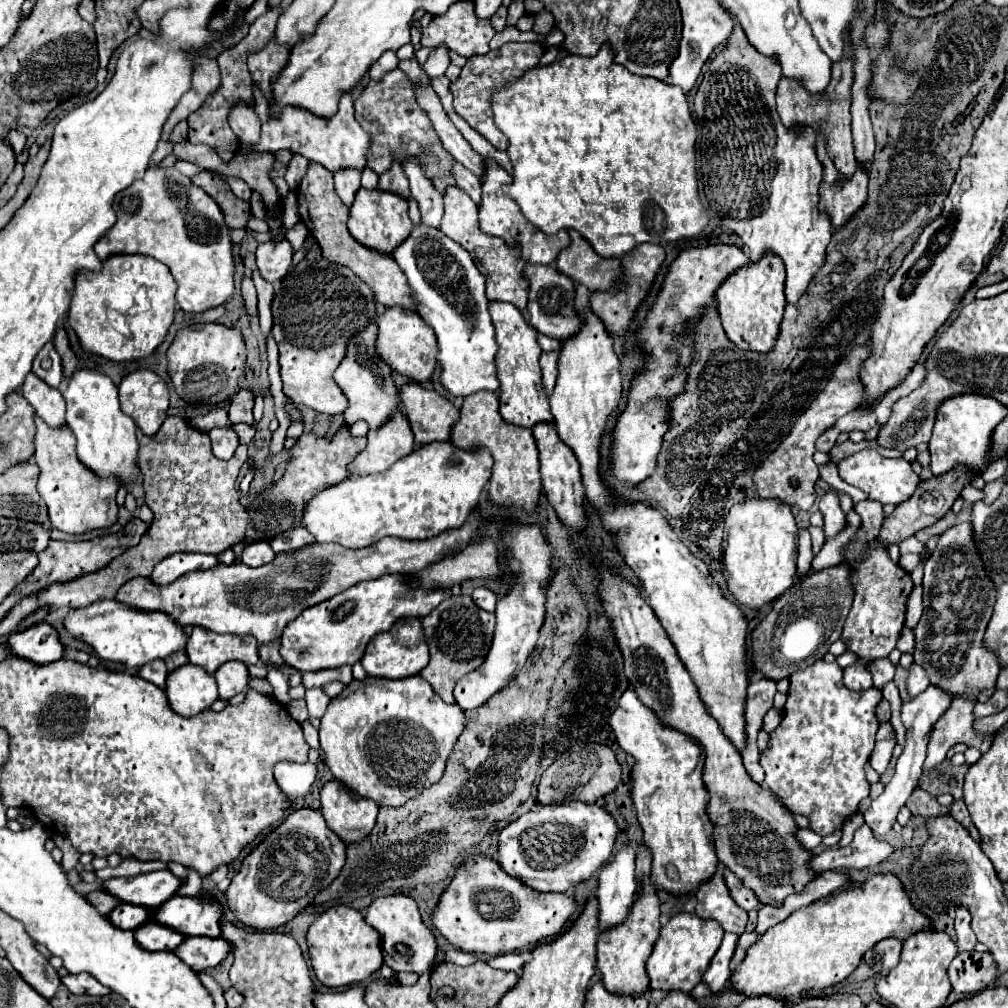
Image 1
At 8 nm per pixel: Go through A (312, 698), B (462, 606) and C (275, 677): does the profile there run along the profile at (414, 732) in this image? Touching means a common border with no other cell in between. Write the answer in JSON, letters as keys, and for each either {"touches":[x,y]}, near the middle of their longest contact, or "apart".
{"A":{"touches":[327,708]},"B":{"touches":[435,691]},"C":"apart"}

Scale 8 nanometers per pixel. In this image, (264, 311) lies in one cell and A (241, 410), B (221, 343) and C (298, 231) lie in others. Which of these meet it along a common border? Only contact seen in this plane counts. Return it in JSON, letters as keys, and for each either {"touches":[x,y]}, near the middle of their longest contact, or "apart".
{"A":"apart","B":"apart","C":"apart"}

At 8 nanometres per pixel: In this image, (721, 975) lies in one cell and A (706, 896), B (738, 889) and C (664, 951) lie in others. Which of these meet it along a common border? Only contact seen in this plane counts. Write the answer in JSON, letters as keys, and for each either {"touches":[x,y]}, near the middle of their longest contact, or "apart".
{"A":{"touches":[732,932]},"B":"apart","C":{"touches":[713,957]}}

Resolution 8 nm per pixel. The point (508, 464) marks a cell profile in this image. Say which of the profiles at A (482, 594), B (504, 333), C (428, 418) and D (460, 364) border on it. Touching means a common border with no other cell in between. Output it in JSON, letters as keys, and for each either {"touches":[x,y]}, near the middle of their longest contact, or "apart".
{"A":"apart","B":{"touches":[505,419]},"C":{"touches":[453,424]},"D":{"touches":[480,390]}}

